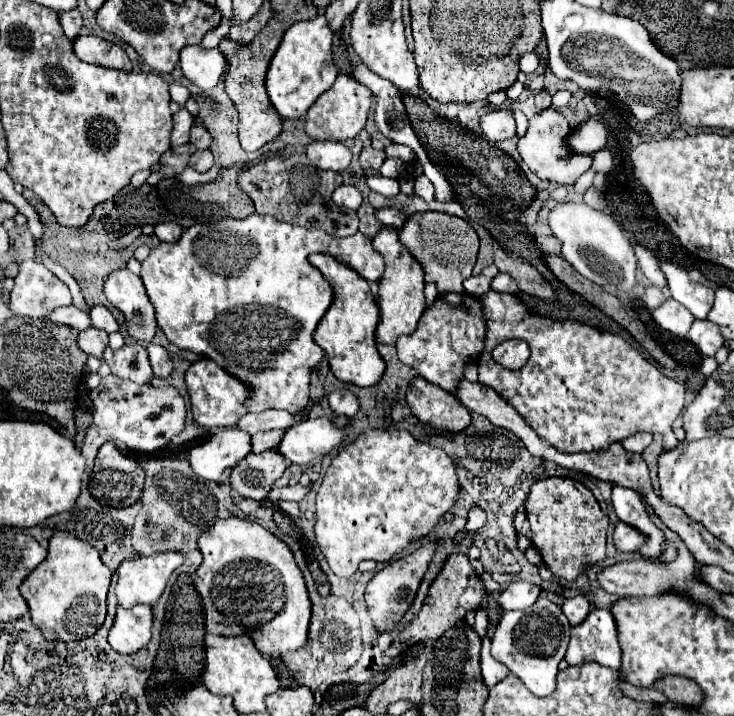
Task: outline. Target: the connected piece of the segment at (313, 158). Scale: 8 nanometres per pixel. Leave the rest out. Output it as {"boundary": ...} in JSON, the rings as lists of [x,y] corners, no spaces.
{"boundary":[[[328,140],[312,142],[306,148],[306,156],[320,170],[334,170],[334,172],[344,172],[352,160],[352,152],[344,144]]]}

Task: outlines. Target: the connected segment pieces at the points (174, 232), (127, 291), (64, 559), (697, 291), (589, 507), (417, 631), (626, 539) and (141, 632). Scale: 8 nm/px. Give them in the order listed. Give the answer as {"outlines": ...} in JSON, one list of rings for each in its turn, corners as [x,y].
{"outlines":[[[[160,222],[156,224],[156,232],[154,232],[162,242],[176,242],[182,234],[182,228],[174,222]]],[[[128,268],[110,272],[104,280],[104,294],[124,312],[128,336],[138,344],[150,344],[156,334],[156,318],[140,276],[132,274]]],[[[64,532],[50,538],[48,556],[22,582],[20,592],[30,608],[30,618],[42,630],[46,640],[82,640],[92,636],[106,616],[106,592],[110,586],[110,570],[89,543]]],[[[660,260],[660,268],[668,280],[672,298],[678,300],[682,306],[686,306],[694,318],[704,320],[714,304],[714,290],[700,282],[690,282],[688,272],[674,262]]],[[[562,476],[538,480],[532,484],[524,508],[532,530],[532,544],[558,580],[572,584],[580,574],[586,574],[588,568],[606,558],[608,516],[584,484]]],[[[450,554],[438,576],[432,580],[430,588],[428,588],[428,598],[426,602],[422,604],[420,612],[416,614],[416,618],[398,634],[398,638],[392,640],[390,648],[384,652],[386,656],[394,658],[398,656],[404,648],[408,648],[410,644],[416,644],[416,642],[424,642],[424,640],[438,640],[450,626],[454,626],[458,620],[464,620],[470,612],[474,612],[476,608],[482,606],[482,598],[484,598],[484,584],[482,580],[476,576],[474,568],[470,566],[468,562],[468,556],[464,554]]],[[[618,522],[614,528],[614,544],[620,552],[638,552],[646,544],[646,540],[648,538],[636,532],[636,528],[632,528],[630,524]]],[[[138,604],[136,608],[116,608],[116,618],[108,634],[110,646],[118,654],[134,654],[150,640],[152,608]]]]}

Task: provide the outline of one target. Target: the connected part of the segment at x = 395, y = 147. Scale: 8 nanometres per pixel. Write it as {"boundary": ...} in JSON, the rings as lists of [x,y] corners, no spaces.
{"boundary":[[[390,144],[387,148],[385,148],[385,153],[387,158],[398,157],[405,163],[416,159],[415,153],[408,146],[401,144]]]}

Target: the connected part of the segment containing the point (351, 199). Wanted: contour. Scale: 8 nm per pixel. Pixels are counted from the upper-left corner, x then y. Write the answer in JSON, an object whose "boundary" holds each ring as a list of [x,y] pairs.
{"boundary":[[[342,184],[340,188],[336,188],[336,192],[332,194],[332,200],[340,206],[340,208],[348,208],[348,210],[358,210],[362,204],[362,194],[356,186],[352,184]]]}

